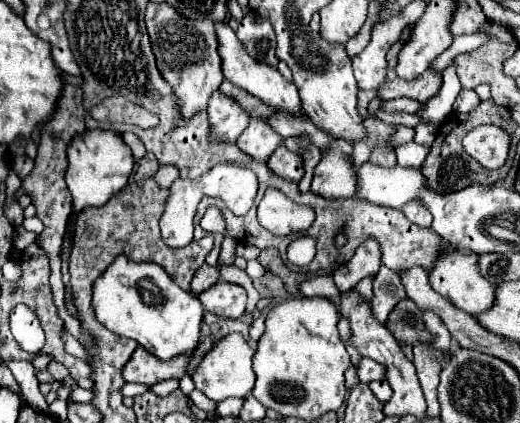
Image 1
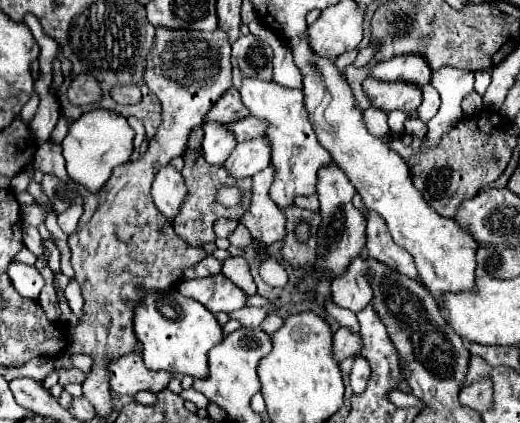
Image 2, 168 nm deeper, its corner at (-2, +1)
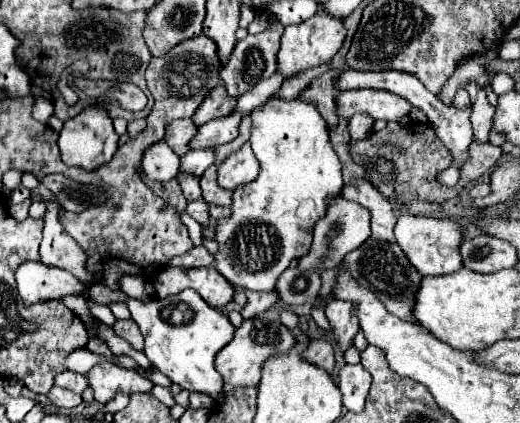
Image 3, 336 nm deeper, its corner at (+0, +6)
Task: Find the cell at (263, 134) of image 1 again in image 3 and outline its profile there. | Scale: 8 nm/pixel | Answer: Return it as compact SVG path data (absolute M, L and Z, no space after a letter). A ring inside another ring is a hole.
M249 141L235 153L231 153L217 169L217 181L225 189L251 183L259 175L259 163L251 151Z

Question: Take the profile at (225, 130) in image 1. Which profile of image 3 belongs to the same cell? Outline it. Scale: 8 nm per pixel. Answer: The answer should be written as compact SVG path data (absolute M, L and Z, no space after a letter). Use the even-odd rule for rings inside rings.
M193 149L189 155L181 159L181 169L187 173L193 173L195 177L201 177L207 167L215 163L215 151L213 149Z

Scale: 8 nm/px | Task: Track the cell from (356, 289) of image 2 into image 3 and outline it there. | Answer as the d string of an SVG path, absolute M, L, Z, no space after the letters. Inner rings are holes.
M333 299L325 307L325 315L335 329L335 333L333 333L335 339L339 341L341 349L345 351L353 343L353 337L359 329L359 321L355 319L355 311L351 311L351 303L345 303L343 299Z

